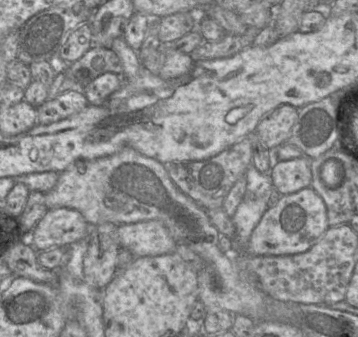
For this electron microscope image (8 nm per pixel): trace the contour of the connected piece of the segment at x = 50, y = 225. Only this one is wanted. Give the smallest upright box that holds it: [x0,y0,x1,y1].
[28,209,91,252]

